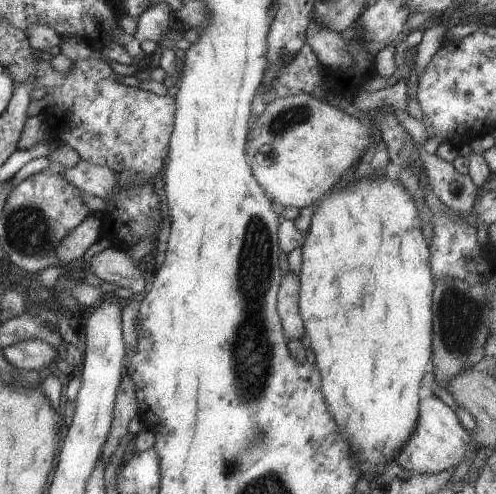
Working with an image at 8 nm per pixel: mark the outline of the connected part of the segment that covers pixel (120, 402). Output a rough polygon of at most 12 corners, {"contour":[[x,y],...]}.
{"contour":[[128,373],[122,377],[112,426],[101,452],[106,468],[129,433],[138,414],[136,388]]}

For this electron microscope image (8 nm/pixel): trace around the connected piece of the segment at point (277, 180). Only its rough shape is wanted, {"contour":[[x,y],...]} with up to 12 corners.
{"contour":[[315,96],[266,105],[246,150],[266,196],[332,190],[372,125]]}

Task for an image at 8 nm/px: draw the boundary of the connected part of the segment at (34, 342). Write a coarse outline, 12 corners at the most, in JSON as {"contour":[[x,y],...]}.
{"contour":[[33,337],[3,348],[15,368],[39,372],[56,361],[48,340]]}

